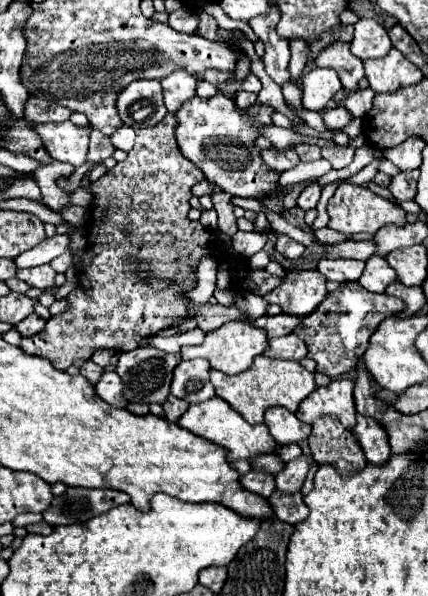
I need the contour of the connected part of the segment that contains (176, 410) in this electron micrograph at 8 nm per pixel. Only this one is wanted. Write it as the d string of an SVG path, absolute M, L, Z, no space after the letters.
M172 394L168 396L168 400L164 402L164 412L166 412L166 420L170 422L178 422L178 418L188 410L188 402L174 398Z

